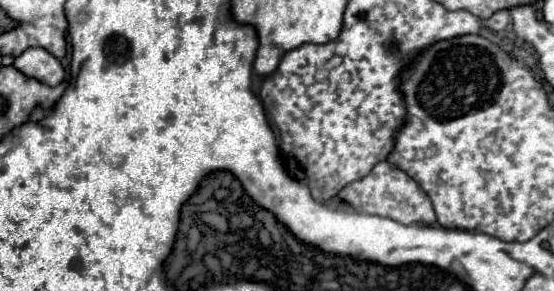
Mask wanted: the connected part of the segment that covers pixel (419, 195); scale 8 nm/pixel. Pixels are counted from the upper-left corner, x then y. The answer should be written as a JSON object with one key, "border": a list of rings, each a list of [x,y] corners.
{"border":[[[388,162],[376,164],[366,178],[348,184],[344,190],[340,190],[338,198],[342,202],[350,204],[356,212],[388,216],[402,224],[414,224],[414,222],[416,224],[434,224],[436,222],[436,214],[434,214],[432,202],[426,196],[426,192],[408,174],[390,166]]]}

